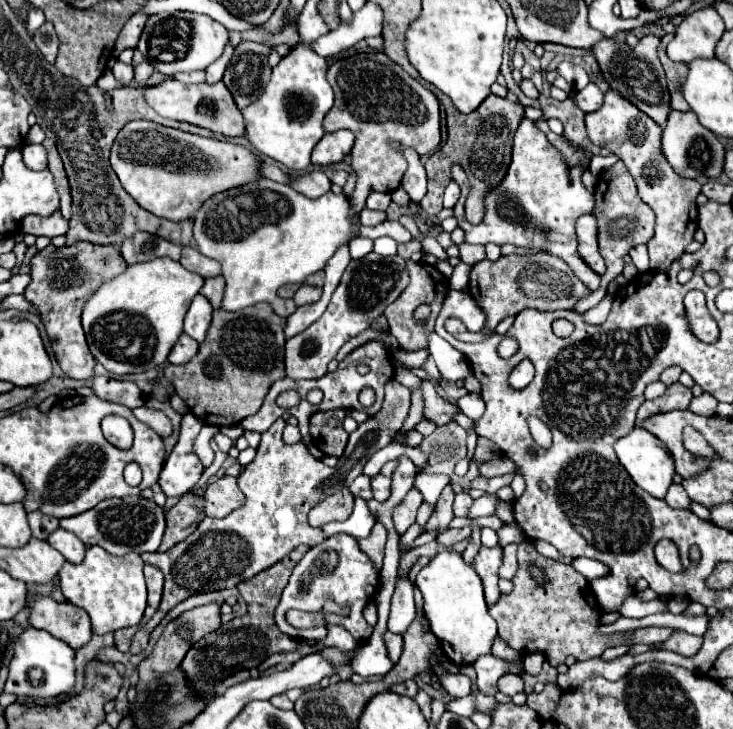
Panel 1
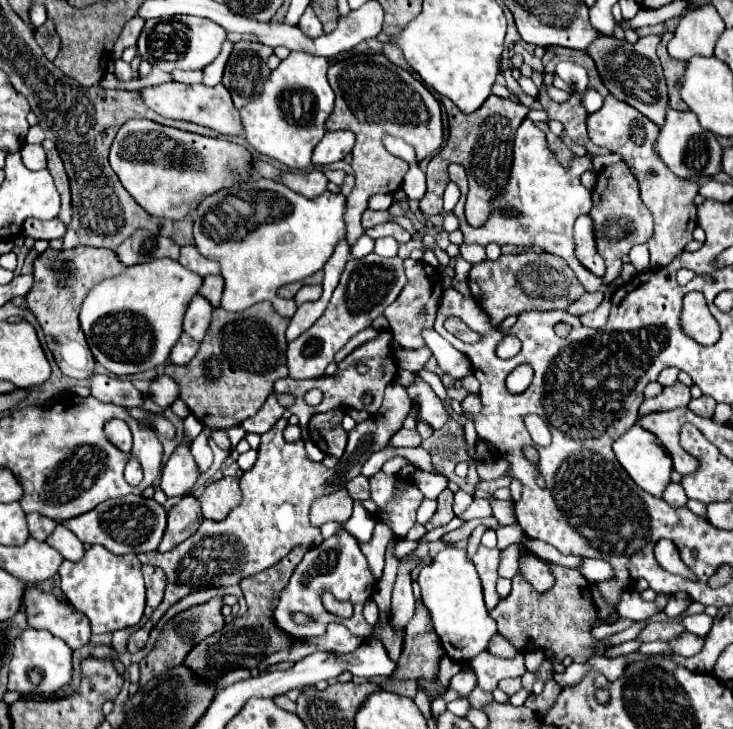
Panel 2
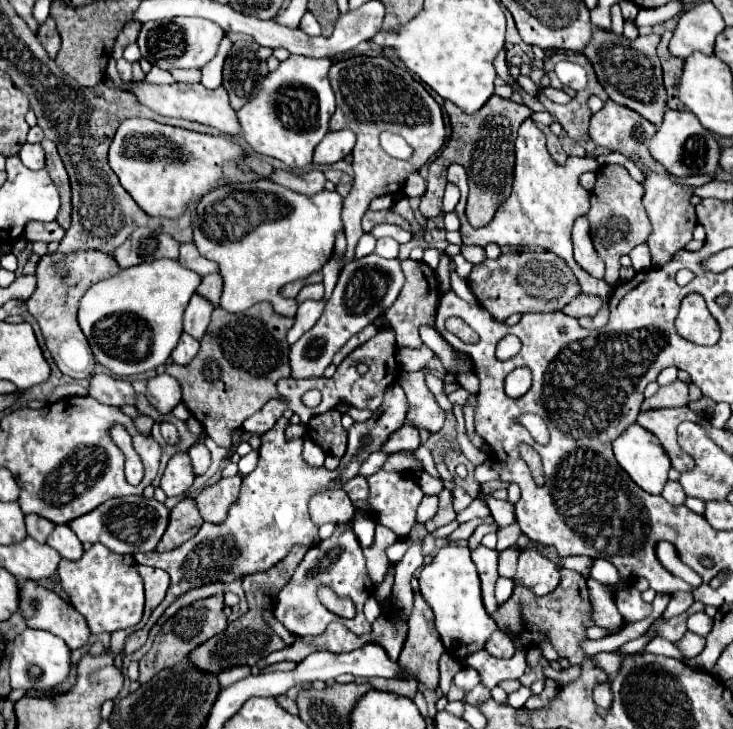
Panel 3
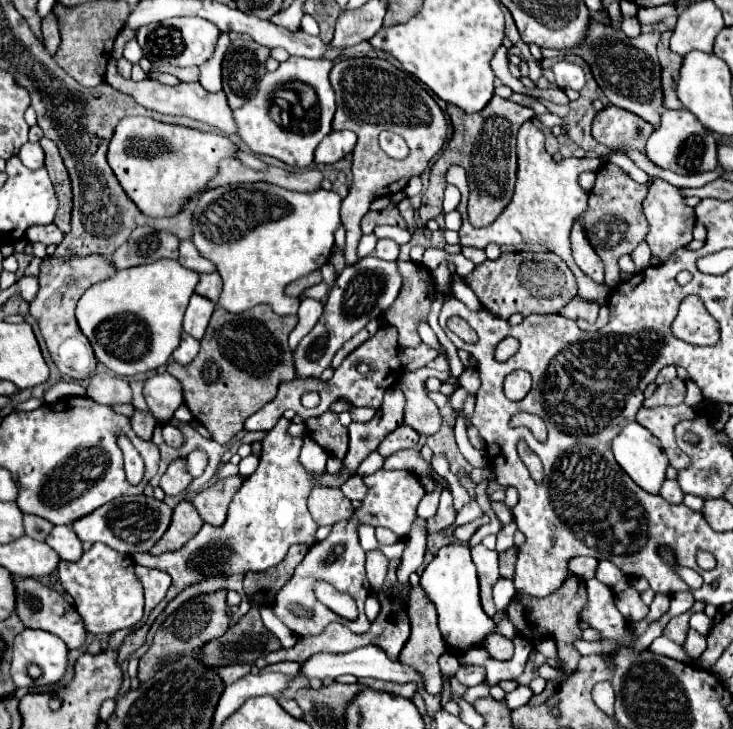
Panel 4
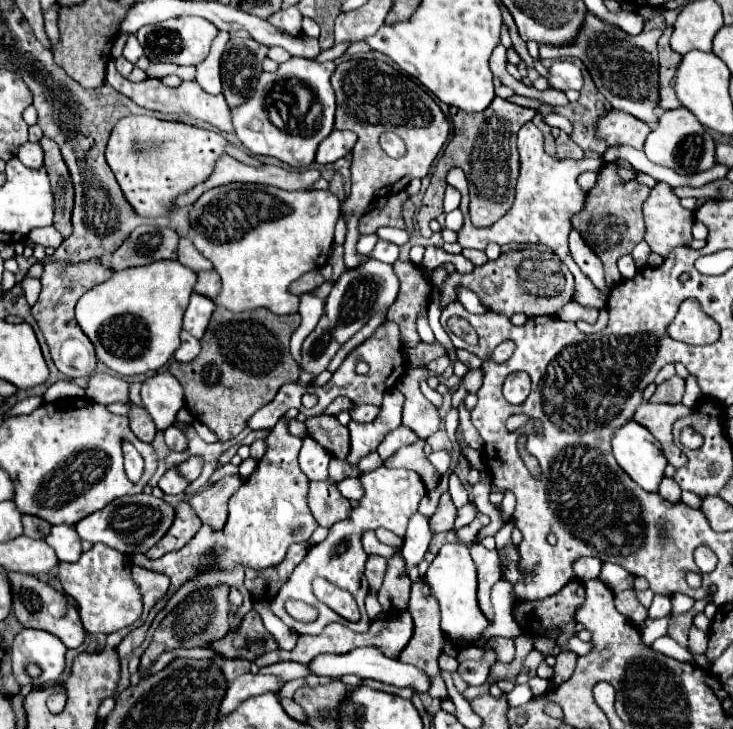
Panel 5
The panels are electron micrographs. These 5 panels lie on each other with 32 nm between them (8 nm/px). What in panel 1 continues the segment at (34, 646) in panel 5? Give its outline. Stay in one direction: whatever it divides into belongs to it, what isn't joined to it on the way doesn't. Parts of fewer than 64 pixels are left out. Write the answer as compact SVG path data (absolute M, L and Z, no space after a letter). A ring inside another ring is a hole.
M26 628L14 646L14 658L10 662L10 674L4 686L4 694L14 694L18 698L34 698L34 700L58 700L62 696L72 694L74 682L76 682L74 650L60 638L48 634L46 630ZM32 670L40 670L42 676L38 680L30 678Z

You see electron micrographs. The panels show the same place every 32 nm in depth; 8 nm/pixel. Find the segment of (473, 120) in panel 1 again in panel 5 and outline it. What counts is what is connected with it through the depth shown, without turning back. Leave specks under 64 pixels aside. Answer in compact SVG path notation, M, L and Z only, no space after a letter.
M494 98L492 104L478 114L466 114L460 108L450 106L450 118L454 124L454 136L450 144L446 146L442 158L438 160L430 186L422 198L422 208L416 216L418 228L422 236L430 238L432 230L428 228L428 222L438 218L442 214L442 198L446 190L446 174L452 166L460 166L466 172L468 186L470 186L470 218L476 226L490 226L498 218L502 218L508 208L514 202L514 186L518 178L518 150L516 150L516 134L518 130L534 118L532 108L524 108L518 104L512 104L504 98Z

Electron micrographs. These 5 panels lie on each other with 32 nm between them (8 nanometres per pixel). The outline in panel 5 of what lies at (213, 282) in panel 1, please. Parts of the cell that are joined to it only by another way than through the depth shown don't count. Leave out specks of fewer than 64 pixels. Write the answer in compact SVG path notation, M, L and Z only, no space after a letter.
M200 272L198 274L198 282L194 286L194 292L202 294L202 296L210 296L210 300L216 300L216 296L220 294L220 276L218 272Z

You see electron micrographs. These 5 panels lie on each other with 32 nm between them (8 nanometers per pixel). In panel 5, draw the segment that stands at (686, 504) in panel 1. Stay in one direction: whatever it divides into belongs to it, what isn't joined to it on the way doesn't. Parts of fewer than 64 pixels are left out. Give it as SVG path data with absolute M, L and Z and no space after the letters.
M664 478L662 480L662 484L660 484L660 496L662 498L666 498L668 502L672 502L672 504L676 504L676 502L680 502L680 494L682 494L682 490L680 490L680 486L676 484L676 480L672 480L672 478Z

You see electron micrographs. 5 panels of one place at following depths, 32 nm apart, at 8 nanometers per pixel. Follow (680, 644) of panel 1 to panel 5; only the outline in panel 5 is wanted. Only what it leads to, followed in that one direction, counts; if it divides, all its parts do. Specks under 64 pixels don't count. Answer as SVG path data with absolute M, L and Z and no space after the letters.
M690 628L688 634L688 650L690 654L704 654L708 648L709 637L706 632L698 630L698 628Z

